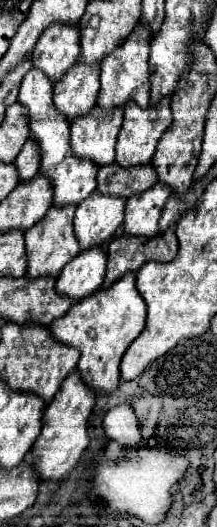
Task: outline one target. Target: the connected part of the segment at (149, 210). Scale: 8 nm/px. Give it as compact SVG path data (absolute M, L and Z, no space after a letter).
M156 182L144 194L134 194L134 198L128 198L126 218L124 218L126 234L146 236L146 238L156 236L158 234L158 218L162 214L162 208L164 208L170 192L172 192L170 186Z

